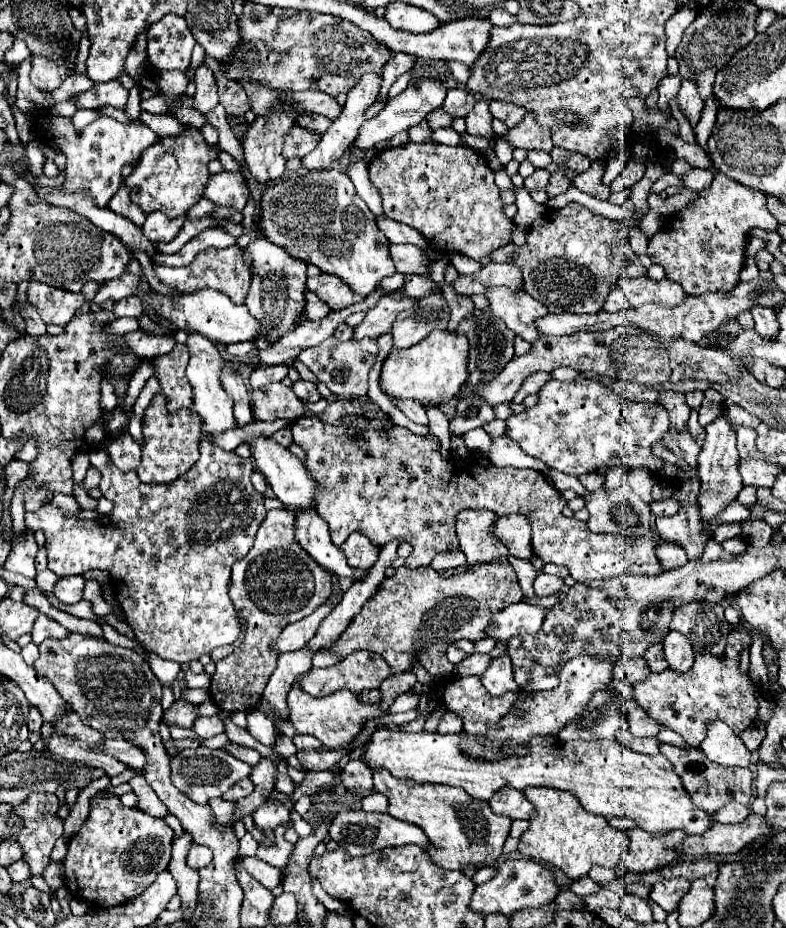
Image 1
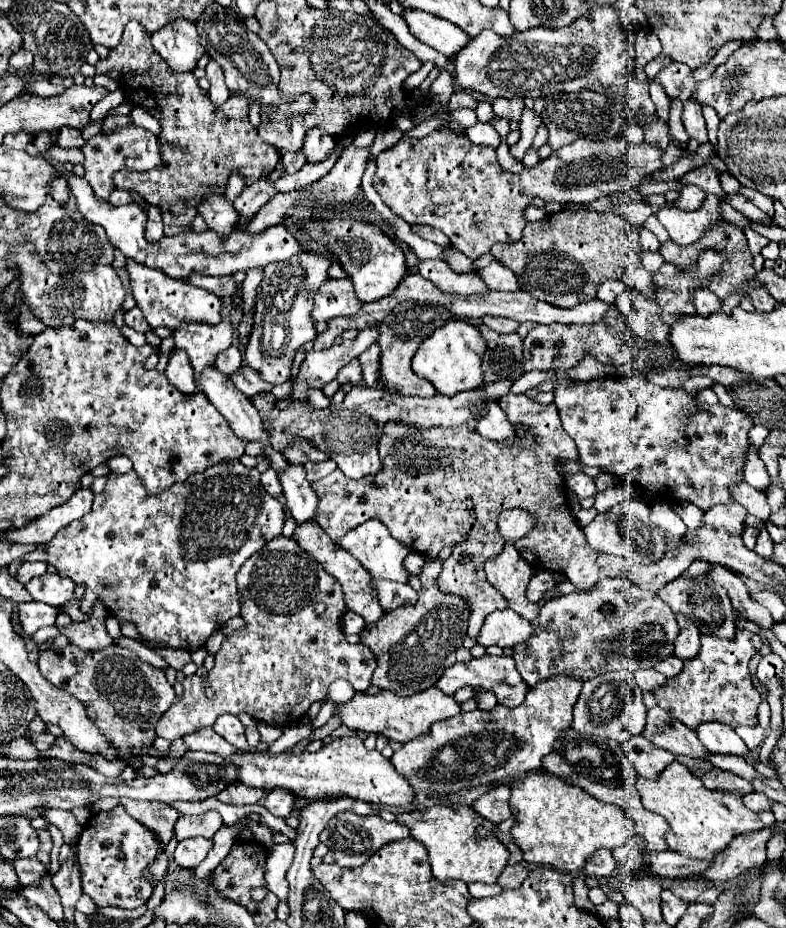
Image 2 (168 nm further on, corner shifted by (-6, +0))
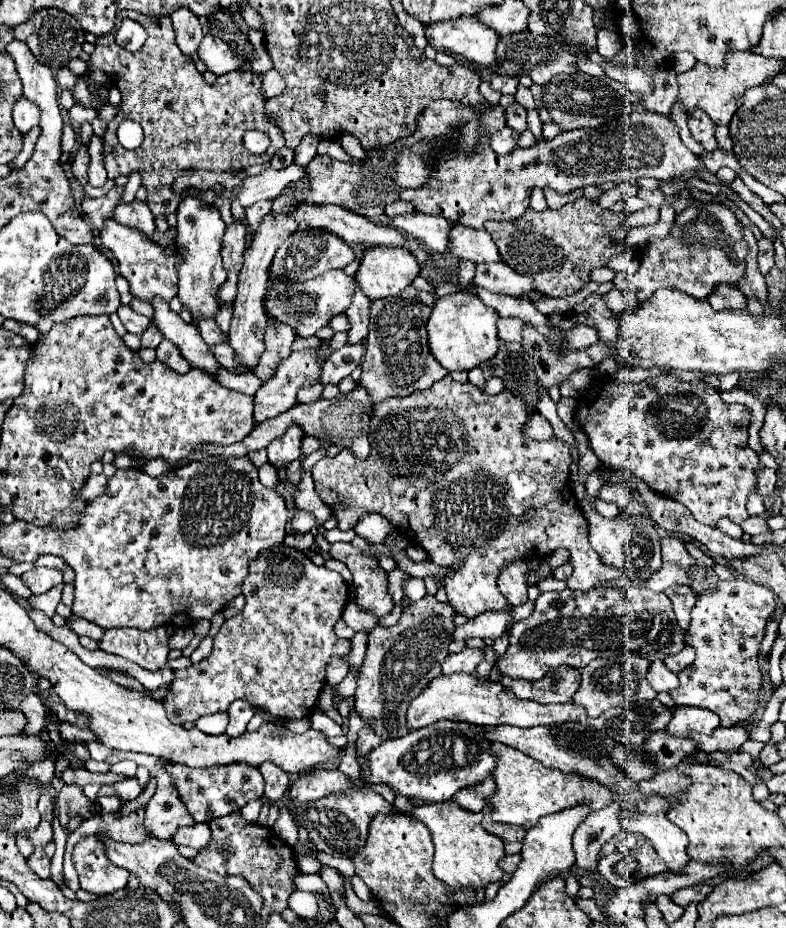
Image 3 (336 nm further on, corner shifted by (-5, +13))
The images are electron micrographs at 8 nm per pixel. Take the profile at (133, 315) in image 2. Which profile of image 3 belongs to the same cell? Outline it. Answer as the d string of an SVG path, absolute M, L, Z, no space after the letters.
M121 304L121 306L119 306L119 310L117 310L117 314L119 314L119 318L121 318L123 326L127 328L127 332L137 334L137 336L141 336L141 334L147 330L149 322L151 322L147 316L137 314L129 304Z

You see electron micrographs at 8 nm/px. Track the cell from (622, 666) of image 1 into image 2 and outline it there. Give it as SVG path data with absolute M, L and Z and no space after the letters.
M640 669L634 675L636 675L640 689L644 689L644 691L654 691L666 683L666 677L660 675L656 669Z

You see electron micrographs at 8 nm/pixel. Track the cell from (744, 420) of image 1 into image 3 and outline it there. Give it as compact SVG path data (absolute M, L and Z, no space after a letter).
M661 374L661 376L647 378L647 380L635 382L635 384L621 384L619 380L609 378L609 380L605 380L603 384L591 388L589 394L587 394L587 398L585 398L585 402L579 404L579 426L581 426L581 430L587 434L589 444L591 444L591 450L595 452L595 456L599 458L599 462L603 462L603 464L609 466L609 468L627 470L627 472L635 474L637 478L641 478L641 480L643 480L651 490L655 490L657 494L669 496L669 498L685 504L685 506L691 510L691 514L695 516L695 520L707 524L707 526L715 526L715 522L717 522L719 518L723 518L723 516L727 516L727 518L733 520L735 524L741 524L741 522L745 522L745 520L749 518L747 508L745 508L747 496L749 496L749 492L755 490L755 482L757 482L755 470L763 466L761 460L759 460L759 456L757 456L757 452L751 450L749 444L747 444L749 424L751 424L751 410L749 410L749 408L745 408L743 404L725 404L725 402L719 398L719 392L717 392L713 386L703 384L703 382L701 382L701 384L689 384L689 382L683 382L681 378L677 378L675 374Z

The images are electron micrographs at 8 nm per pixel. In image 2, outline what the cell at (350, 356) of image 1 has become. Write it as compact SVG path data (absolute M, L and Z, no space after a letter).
M356 359L356 361L350 361L348 365L344 365L344 369L340 369L340 373L338 373L338 377L336 377L342 385L348 385L348 383L352 383L352 385L356 385L360 379L362 379L362 369L360 369L360 361Z

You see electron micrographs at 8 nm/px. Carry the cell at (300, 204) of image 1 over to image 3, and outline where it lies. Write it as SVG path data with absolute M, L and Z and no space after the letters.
M367 248L355 280L369 300L377 300L401 294L417 274L419 264L407 248Z

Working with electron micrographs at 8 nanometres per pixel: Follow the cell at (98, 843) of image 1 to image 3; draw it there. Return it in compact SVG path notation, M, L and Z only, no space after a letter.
M99 834L83 836L73 848L73 866L79 874L83 890L97 894L111 894L123 890L129 882L129 872L107 860L107 850Z

